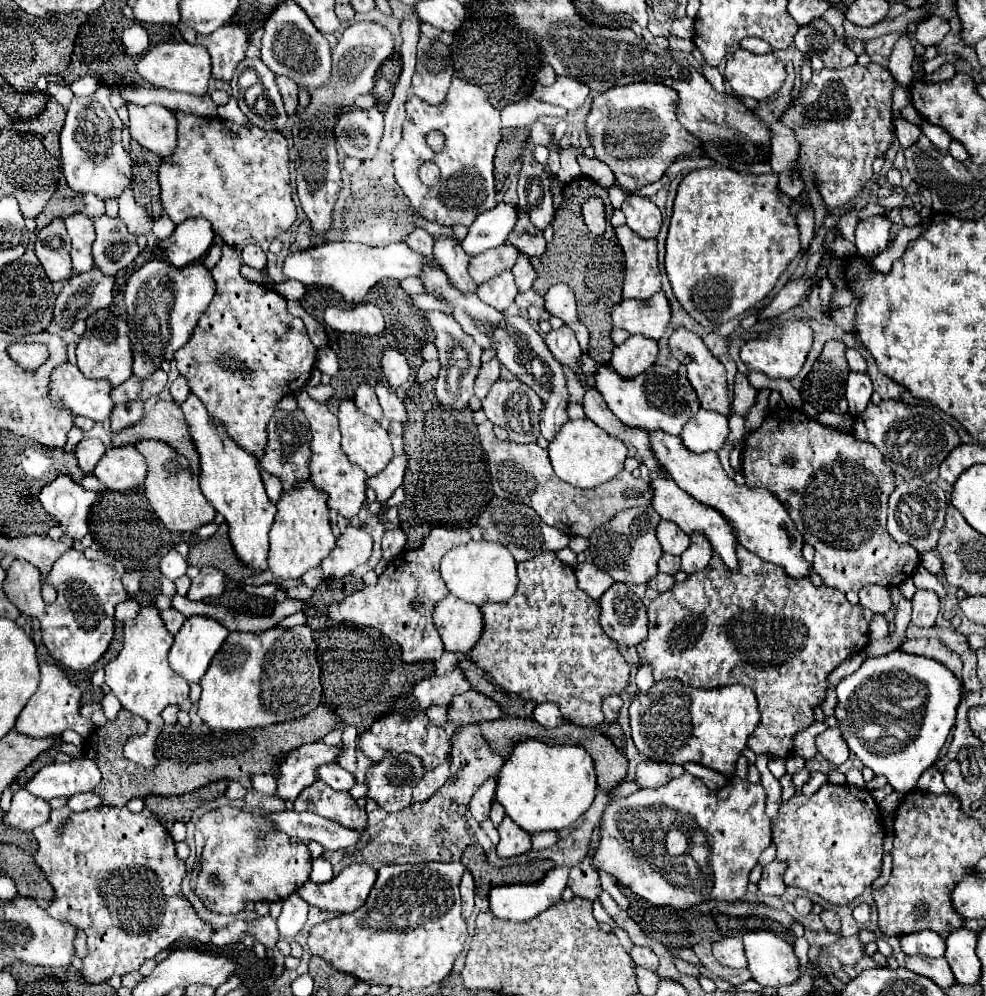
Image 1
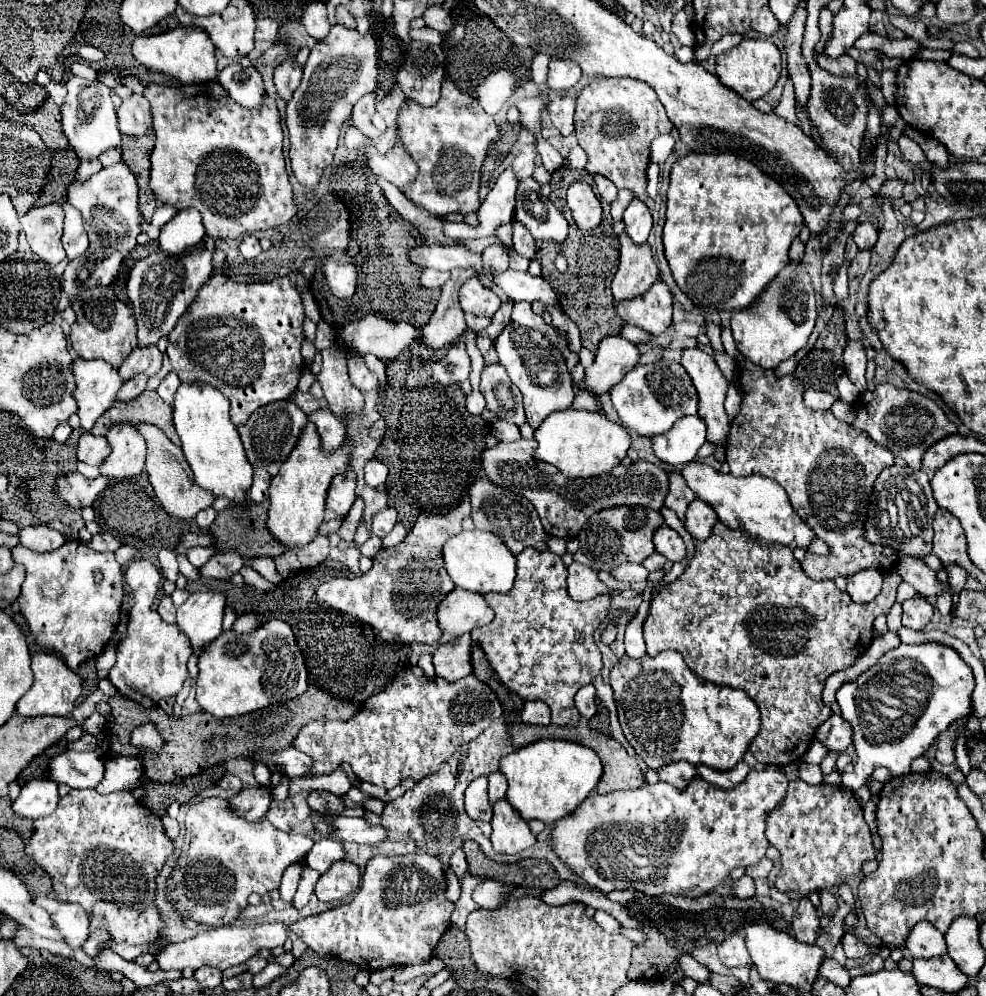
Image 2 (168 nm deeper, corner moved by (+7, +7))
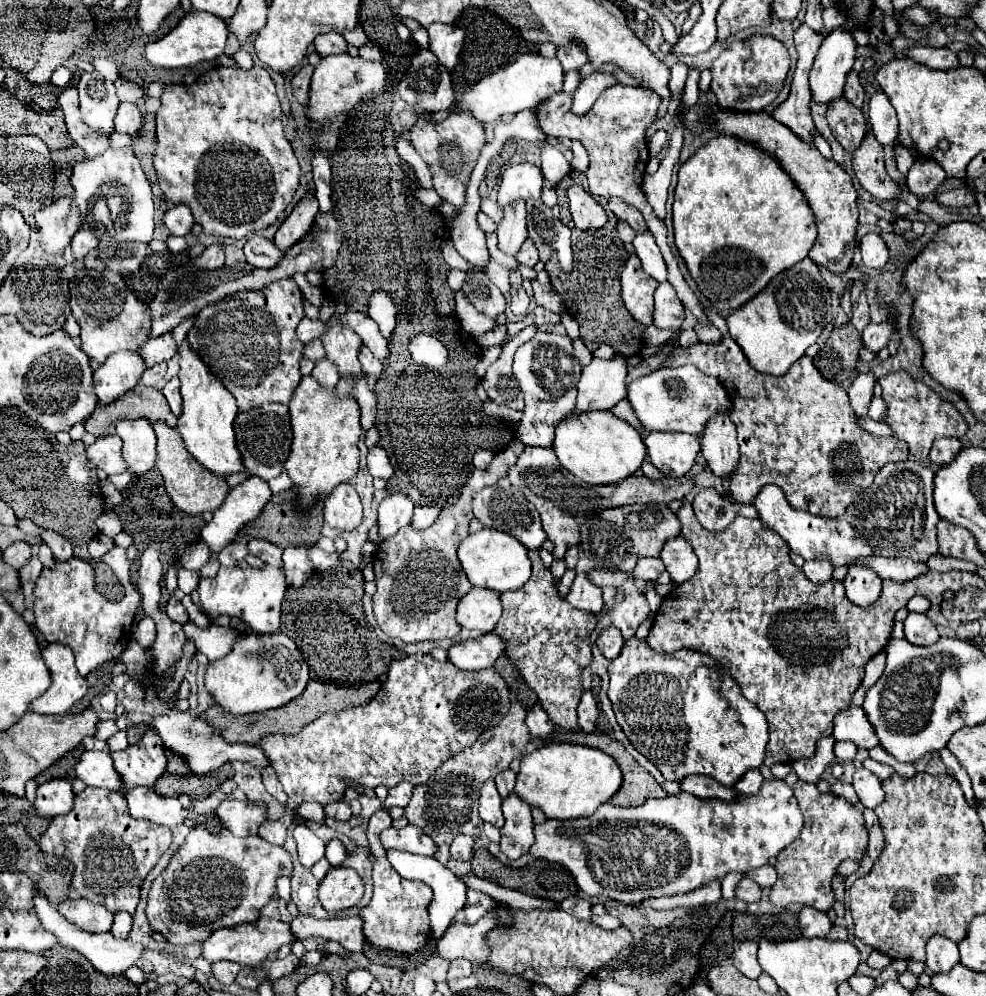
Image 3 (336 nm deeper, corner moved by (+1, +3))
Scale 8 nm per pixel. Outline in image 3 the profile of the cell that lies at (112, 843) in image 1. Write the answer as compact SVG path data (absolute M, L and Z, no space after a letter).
M86 787L74 797L72 811L50 821L38 845L48 855L72 861L74 875L70 887L76 889L82 899L86 897L92 903L100 903L110 913L126 911L134 915L142 881L168 851L170 843L172 831L152 821L130 817L128 803L120 793Z

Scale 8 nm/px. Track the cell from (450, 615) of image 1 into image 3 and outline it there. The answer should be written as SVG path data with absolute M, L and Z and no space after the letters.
M472 587L458 603L456 621L460 627L478 629L480 633L488 633L494 629L502 615L500 595L488 589Z

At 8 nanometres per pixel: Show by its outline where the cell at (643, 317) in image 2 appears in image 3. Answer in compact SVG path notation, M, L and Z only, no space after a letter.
M668 281L660 283L656 289L656 305L652 315L652 325L658 329L680 329L684 321L684 307L676 297Z

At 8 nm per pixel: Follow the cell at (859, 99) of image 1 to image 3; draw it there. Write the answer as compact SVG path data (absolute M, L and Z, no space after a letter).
M844 95L828 103L826 119L832 135L848 153L852 153L862 143L866 133L864 111L854 107L850 101L846 101Z

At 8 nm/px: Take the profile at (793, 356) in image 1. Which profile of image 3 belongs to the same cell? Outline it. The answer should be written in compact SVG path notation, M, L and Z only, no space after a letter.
M806 257L792 269L776 275L756 299L732 311L726 319L732 339L742 347L750 365L768 375L784 375L794 361L798 361L818 335L832 321L830 291L820 277L818 265Z

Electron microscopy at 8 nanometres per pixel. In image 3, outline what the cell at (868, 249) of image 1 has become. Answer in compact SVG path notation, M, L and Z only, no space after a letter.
M866 233L860 241L860 249L862 249L862 261L866 267L882 269L886 265L888 247L878 233Z

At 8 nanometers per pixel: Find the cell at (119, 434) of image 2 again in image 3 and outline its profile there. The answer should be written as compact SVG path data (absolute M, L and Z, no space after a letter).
M118 421L116 435L124 441L122 457L132 475L148 473L156 459L156 435L150 421Z

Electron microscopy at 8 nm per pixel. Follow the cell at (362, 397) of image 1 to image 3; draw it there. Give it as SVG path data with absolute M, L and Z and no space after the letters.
M362 345L360 347L360 353L358 353L358 359L360 359L360 365L362 365L362 371L364 371L364 375L368 375L368 377L374 377L374 379L378 379L380 377L380 371L382 371L382 363Z

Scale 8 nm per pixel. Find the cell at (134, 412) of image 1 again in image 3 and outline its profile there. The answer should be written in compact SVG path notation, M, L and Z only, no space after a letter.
M158 363L150 369L144 371L144 375L140 377L140 385L146 385L146 387L154 387L166 373L166 363Z

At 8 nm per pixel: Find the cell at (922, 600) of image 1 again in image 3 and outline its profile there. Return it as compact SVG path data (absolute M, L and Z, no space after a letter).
M908 613L904 621L906 641L914 645L932 645L940 639L934 621L926 613Z

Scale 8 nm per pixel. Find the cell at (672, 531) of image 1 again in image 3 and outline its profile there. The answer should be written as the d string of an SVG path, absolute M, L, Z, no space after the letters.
M674 537L674 539L666 541L664 549L660 553L660 559L664 561L666 571L670 573L672 581L676 585L688 581L698 569L698 557L690 549L688 541L684 541L682 537Z

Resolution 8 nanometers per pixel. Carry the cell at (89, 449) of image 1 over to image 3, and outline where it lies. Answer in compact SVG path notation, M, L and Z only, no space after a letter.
M118 435L98 437L90 447L86 447L86 457L92 461L98 469L106 471L108 475L124 473L126 465L122 459L122 441Z

